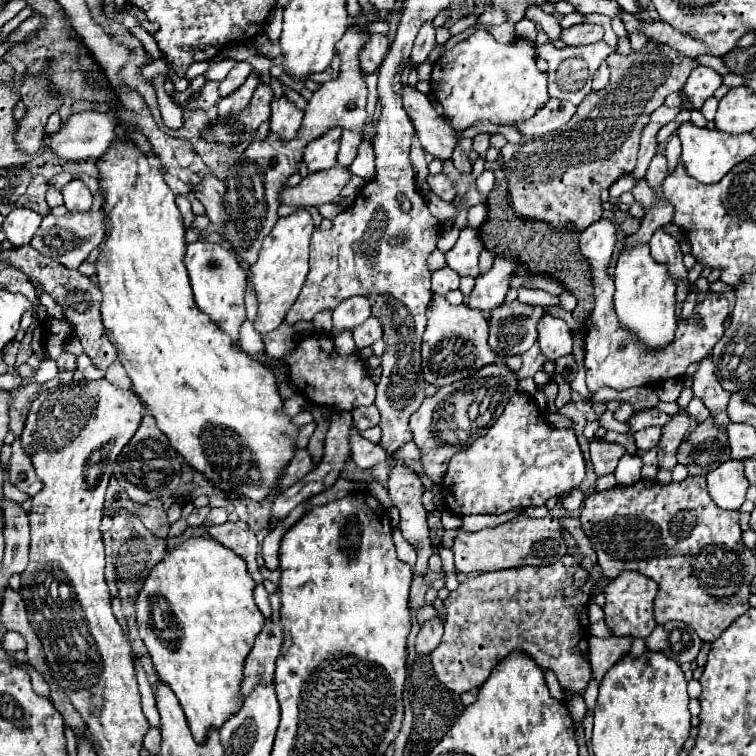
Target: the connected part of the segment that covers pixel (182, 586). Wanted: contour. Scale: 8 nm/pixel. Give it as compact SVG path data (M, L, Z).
M197 536L183 540L167 552L145 578L143 588L137 594L135 610L139 636L151 654L159 678L175 692L197 742L205 740L209 726L221 728L223 722L241 708L239 678L243 678L243 662L253 648L255 636L265 624L265 616L253 600L253 588L255 580L241 556L213 538Z

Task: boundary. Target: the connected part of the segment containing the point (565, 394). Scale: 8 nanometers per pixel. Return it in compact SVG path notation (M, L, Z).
M561 382L561 384L559 384L559 394L557 394L557 398L555 398L555 406L557 406L557 408L565 406L565 404L571 400L571 394L573 394L571 386L565 384L565 382Z

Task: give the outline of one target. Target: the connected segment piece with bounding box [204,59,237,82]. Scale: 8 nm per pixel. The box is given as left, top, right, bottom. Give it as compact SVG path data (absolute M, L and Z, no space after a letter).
M224 59L218 63L212 65L205 73L204 76L207 81L217 81L220 82L223 80L231 68L237 64L237 61L234 59Z

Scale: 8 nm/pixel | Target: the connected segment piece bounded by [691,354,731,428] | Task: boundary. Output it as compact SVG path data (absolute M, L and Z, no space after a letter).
M709 354L703 362L697 364L697 372L693 374L693 394L703 400L703 404L711 410L711 416L715 418L715 424L725 428L731 420L727 418L727 402L729 392L719 384L719 380L713 374L713 354Z

